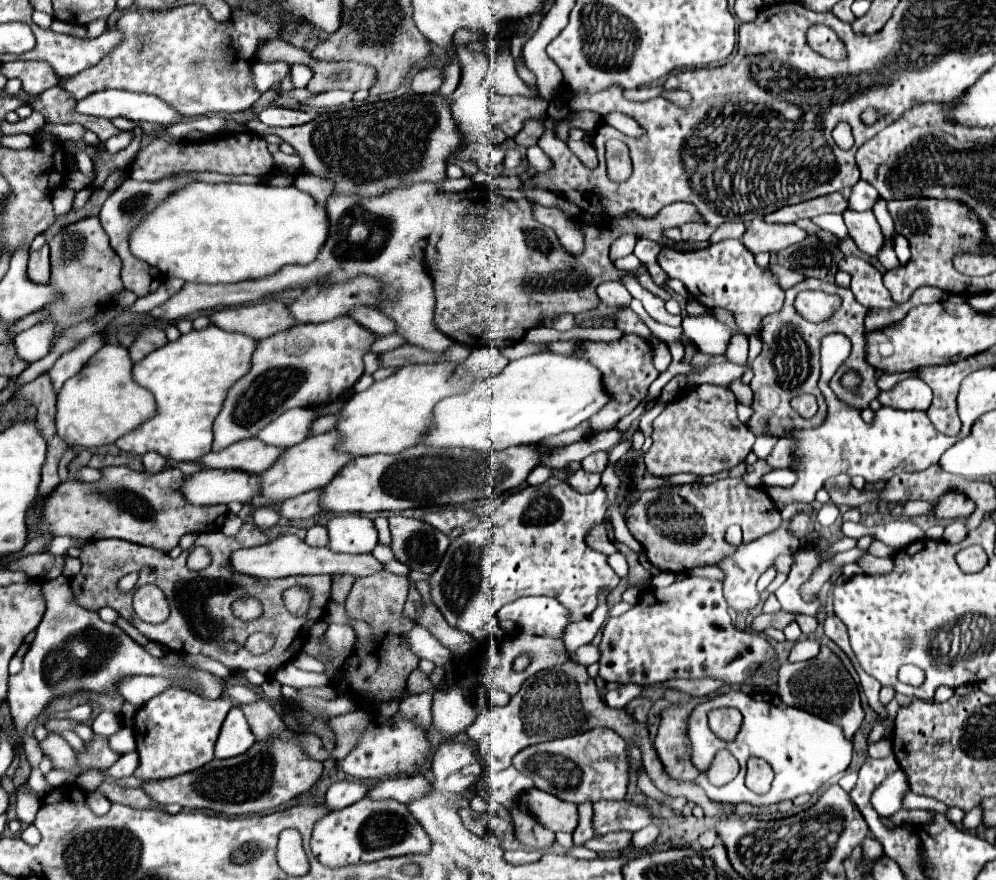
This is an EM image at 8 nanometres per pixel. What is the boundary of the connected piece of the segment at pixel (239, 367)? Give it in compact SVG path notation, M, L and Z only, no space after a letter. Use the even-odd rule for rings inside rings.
M209 324L205 330L191 330L189 334L181 336L175 342L167 342L159 350L151 352L143 360L133 364L133 380L147 388L155 396L157 412L153 418L139 424L137 430L127 432L123 438L119 438L115 444L123 452L131 454L147 454L147 452L159 452L165 458L171 458L175 462L187 462L187 460L199 460L205 452L211 450L213 444L213 420L217 412L221 410L221 404L225 400L225 392L229 390L229 384L233 380L239 380L249 370L249 360L255 348L255 340L237 332L225 332L213 324Z

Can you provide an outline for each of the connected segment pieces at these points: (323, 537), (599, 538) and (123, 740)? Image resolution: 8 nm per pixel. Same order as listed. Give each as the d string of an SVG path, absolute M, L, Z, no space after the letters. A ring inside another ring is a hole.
M311 526L307 530L305 542L309 546L327 546L327 528L325 526Z
M605 518L601 524L597 524L597 528L593 528L593 532L589 532L587 544L593 550L599 550L603 554L613 554L613 552L617 552L617 548L607 538L607 524L609 524L609 518Z
M121 726L119 732L115 732L113 736L109 736L109 746L112 750L120 754L136 750L136 741L133 729L127 728L127 726Z

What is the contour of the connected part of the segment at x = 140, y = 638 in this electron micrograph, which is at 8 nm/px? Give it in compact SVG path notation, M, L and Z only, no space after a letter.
M119 618L119 620L115 622L115 624L117 624L117 626L119 626L119 628L123 630L123 632L127 632L127 634L129 634L129 636L131 636L131 638L133 638L135 642L139 642L141 646L145 646L145 644L149 642L149 640L147 640L147 638L145 638L145 636L143 636L143 634L141 634L141 632L139 632L137 628L135 628L135 626L133 626L133 624L129 624L127 620L123 620L123 618Z

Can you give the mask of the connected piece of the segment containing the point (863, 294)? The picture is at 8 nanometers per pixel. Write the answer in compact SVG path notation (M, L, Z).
M845 256L839 262L839 268L851 274L851 292L867 308L893 308L891 296L883 286L881 272L867 264L863 258Z

